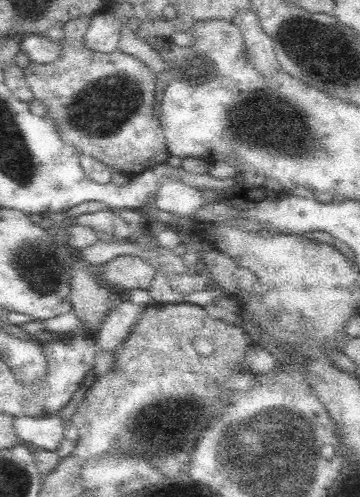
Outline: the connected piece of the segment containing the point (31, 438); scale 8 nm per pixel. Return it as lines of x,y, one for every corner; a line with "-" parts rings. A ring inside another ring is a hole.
58,414
56,416
20,416
14,418
14,432
20,444
34,444
44,450
58,450
64,440
64,424

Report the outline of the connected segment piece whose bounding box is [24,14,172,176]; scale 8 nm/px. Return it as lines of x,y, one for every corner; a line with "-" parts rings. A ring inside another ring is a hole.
92,16
74,18
64,26
60,58
54,64
30,62
24,70
26,84
34,98
46,106
48,118
58,128
62,140
76,146
82,154
98,158
108,168
122,170
126,176
166,164
172,154
164,128
152,112
158,74
142,60
120,50
104,56
86,48
84,34
92,24

